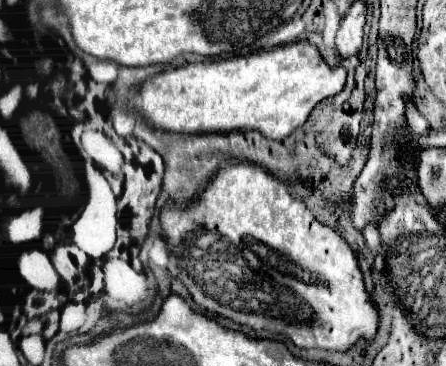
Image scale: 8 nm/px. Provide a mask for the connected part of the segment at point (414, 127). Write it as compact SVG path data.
M414 104L406 106L406 124L410 126L412 132L426 132L430 128L430 124L426 122L426 118L418 112L418 108Z

